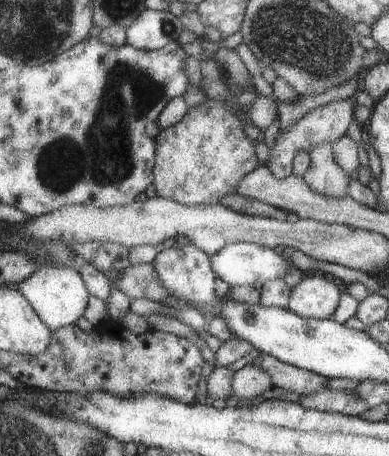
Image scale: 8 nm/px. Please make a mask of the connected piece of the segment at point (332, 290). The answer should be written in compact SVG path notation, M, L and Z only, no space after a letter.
M318 272L306 273L288 298L287 308L307 319L330 319L338 308L340 290L326 275Z

